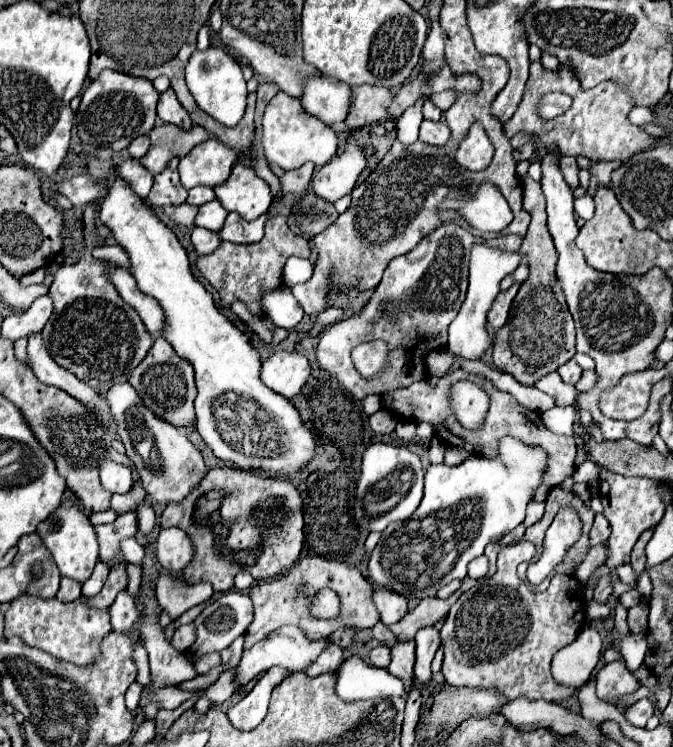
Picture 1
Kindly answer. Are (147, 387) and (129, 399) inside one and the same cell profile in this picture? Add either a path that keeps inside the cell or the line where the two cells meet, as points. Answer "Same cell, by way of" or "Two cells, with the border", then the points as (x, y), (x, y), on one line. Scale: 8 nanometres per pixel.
Two cells, with the border (128, 381), (139, 393), (145, 406), (151, 409), (151, 412), (154, 412), (159, 418), (166, 420), (169, 424), (173, 424)

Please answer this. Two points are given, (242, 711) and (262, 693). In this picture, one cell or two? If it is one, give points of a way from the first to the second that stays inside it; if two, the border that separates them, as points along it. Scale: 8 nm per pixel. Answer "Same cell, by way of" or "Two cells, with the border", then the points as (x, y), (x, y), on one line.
Same cell, by way of (242, 707)

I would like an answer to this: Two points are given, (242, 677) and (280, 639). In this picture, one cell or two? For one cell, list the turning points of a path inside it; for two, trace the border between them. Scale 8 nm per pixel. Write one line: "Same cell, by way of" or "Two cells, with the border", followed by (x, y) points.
Same cell, by way of (262, 660)

